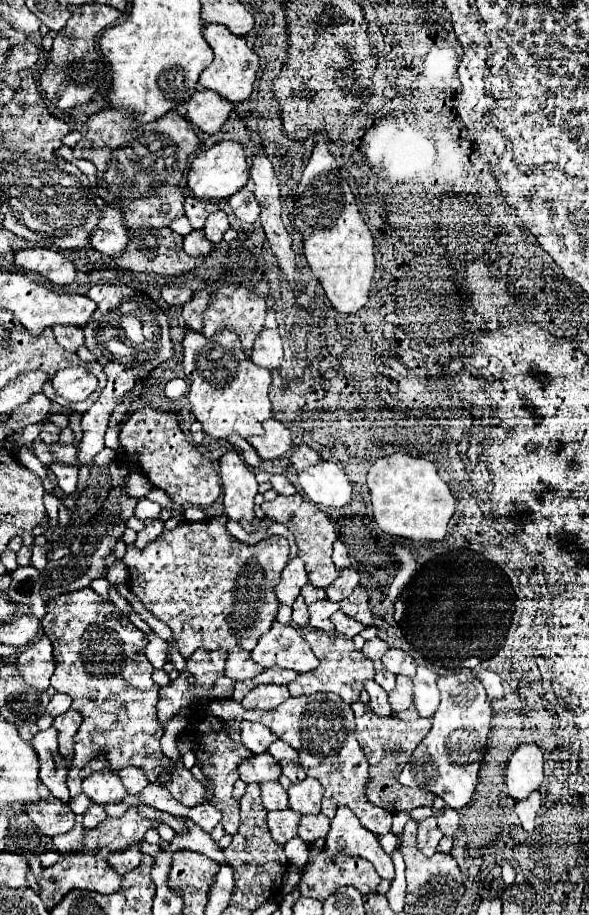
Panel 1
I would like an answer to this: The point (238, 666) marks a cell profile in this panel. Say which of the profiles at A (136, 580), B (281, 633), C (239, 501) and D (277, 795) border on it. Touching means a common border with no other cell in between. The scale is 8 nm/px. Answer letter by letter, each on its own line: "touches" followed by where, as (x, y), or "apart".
A: touches (240, 648)
B: touches (254, 661)
C: apart
D: apart

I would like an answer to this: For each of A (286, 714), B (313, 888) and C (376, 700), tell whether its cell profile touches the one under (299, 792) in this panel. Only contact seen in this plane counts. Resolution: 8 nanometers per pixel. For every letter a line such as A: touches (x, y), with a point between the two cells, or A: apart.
A: touches (322, 788)
B: apart
C: apart

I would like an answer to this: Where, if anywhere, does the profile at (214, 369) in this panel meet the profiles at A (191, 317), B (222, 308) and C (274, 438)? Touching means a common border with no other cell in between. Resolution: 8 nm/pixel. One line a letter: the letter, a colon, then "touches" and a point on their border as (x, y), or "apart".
A: touches (194, 330)
B: touches (231, 331)
C: touches (263, 429)

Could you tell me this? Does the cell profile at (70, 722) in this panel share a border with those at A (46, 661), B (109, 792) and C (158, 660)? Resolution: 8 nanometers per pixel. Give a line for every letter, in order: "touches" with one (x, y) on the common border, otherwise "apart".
A: apart
B: apart
C: apart

